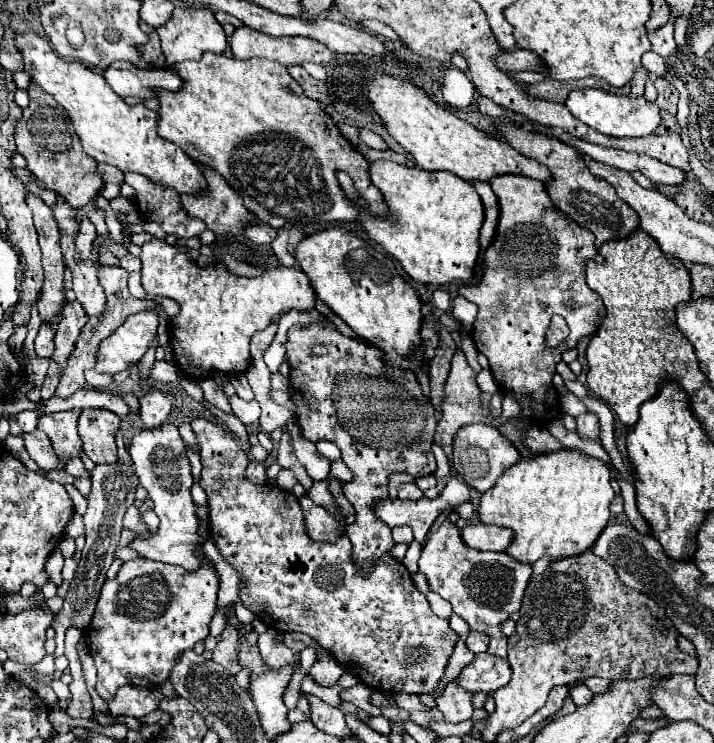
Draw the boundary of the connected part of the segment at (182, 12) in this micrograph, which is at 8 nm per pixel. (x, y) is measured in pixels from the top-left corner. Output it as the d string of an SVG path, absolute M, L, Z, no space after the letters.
M179 6L173 10L171 20L167 24L163 24L161 28L157 28L157 34L161 38L163 56L169 62L169 66L185 62L185 60L201 60L205 52L223 54L227 48L227 36L209 8L199 10L199 8Z

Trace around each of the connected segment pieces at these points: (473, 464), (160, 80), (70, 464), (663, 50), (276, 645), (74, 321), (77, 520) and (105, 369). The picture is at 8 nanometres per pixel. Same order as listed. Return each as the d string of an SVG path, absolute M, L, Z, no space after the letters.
M471 424L465 426L457 432L455 442L453 442L453 466L459 472L459 476L475 490L479 492L487 492L489 488L495 486L497 478L511 468L513 464L517 464L521 460L519 450L515 450L507 438L503 438L499 434L499 430L489 428L487 424Z
M115 62L103 72L107 84L117 92L121 98L133 96L139 100L149 100L155 96L155 90L169 90L177 92L183 86L181 76L169 68L157 70L143 70L129 62Z
M71 456L71 458L67 460L65 472L69 472L69 474L75 476L75 478L79 478L79 476L89 476L89 472L87 472L85 466L83 466L83 462L81 462L79 458L75 458L75 456Z
M667 22L665 26L661 26L655 32L647 34L649 42L651 42L651 50L657 52L663 58L669 58L675 52L675 40L673 40L673 22Z
M268 628L259 636L257 643L265 664L273 670L289 666L291 662L299 662L299 654L289 650L281 640L277 640L278 633L274 628Z
M65 302L61 320L57 322L55 328L55 352L51 356L51 360L57 362L61 372L67 368L67 358L75 350L81 328L87 324L87 320L89 318L79 302Z
M75 514L75 516L69 520L69 524L67 524L67 528L65 528L65 534L67 534L67 536L71 536L71 538L85 535L83 518L81 518L79 514Z
M145 310L131 314L109 338L99 344L95 370L99 374L115 376L127 370L131 364L147 352L153 336L157 334L159 318L157 310Z

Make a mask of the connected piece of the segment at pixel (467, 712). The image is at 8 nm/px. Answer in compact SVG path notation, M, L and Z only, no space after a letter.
M447 686L447 692L437 698L439 710L449 724L459 724L463 720L471 720L471 696L467 690L459 690L459 686Z

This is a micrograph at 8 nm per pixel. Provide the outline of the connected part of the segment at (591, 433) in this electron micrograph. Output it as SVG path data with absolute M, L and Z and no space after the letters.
M581 414L577 416L577 430L581 438L599 440L599 420L595 414Z

